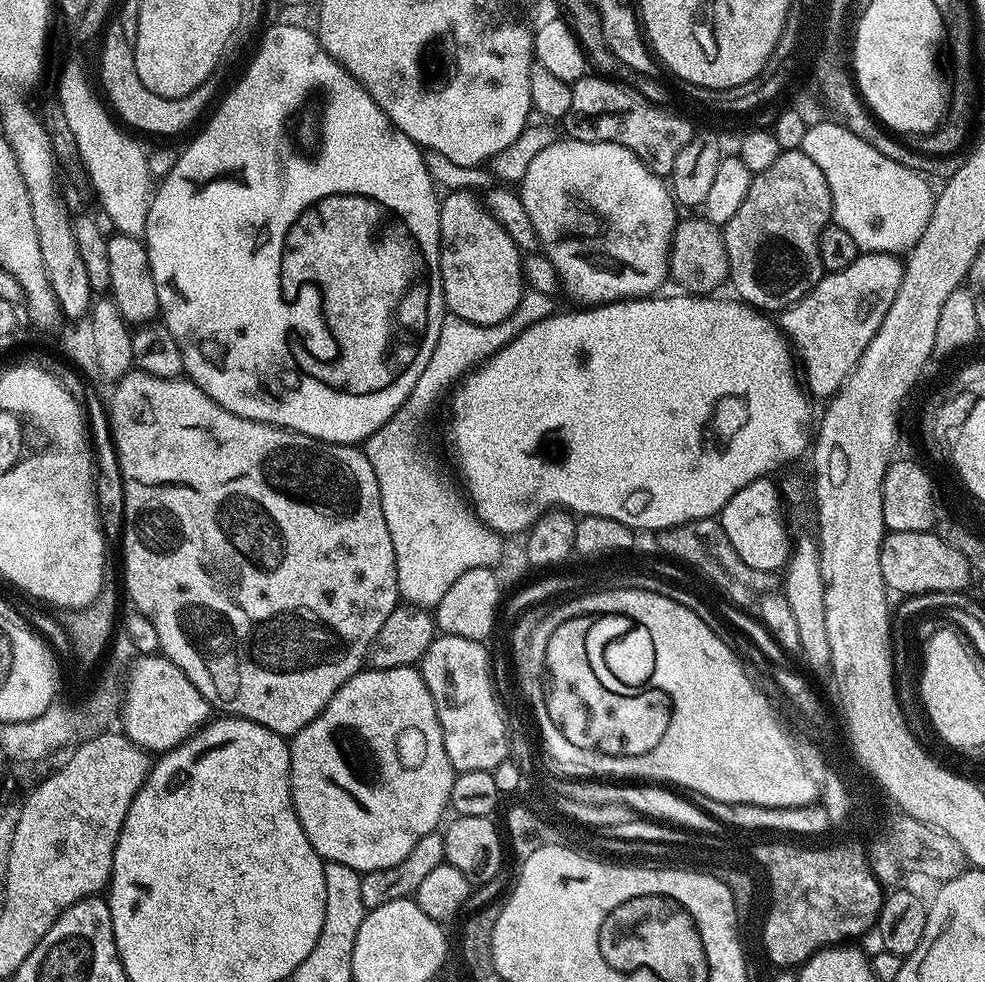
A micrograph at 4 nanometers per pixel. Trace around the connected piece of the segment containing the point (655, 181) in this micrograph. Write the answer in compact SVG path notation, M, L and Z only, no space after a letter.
M559 138L546 150L535 155L534 162L531 162L524 180L518 184L518 195L522 206L526 206L526 214L530 214L530 222L534 222L534 230L540 239L543 255L548 256L550 262L554 262L554 266L560 271L562 284L567 292L569 290L572 295L584 300L580 302L585 305L595 306L629 298L648 298L657 291L655 288L664 279L666 281L669 279L668 250L672 244L672 234L676 231L678 223L678 215L676 216L678 208L672 199L669 185L661 177L653 175L630 150L610 142L582 142L571 138Z

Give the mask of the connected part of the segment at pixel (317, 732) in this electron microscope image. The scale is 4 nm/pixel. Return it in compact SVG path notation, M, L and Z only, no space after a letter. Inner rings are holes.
M419 667L411 668L374 668L361 670L344 683L336 691L334 698L307 724L301 732L291 737L290 747L290 782L292 783L292 805L298 814L298 822L314 850L325 862L342 862L342 866L350 866L358 873L370 870L386 870L386 866L398 866L410 850L414 850L414 842L422 838L422 834L430 834L441 827L445 819L444 811L449 811L450 790L454 786L456 769L446 754L442 726L438 722L438 714L434 706L434 698L430 698L430 690L426 690L426 682L420 677Z

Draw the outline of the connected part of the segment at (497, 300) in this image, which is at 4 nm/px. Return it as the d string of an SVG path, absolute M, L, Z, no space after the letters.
M452 192L440 200L440 277L445 309L484 327L510 318L526 291L519 246L472 192Z

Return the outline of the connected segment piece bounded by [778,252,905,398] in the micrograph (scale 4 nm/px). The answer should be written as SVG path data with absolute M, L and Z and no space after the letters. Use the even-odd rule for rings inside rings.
M890 252L863 253L854 262L850 262L846 270L824 275L812 287L812 291L803 296L797 304L791 304L779 313L778 327L794 349L799 367L802 369L803 383L813 397L814 395L824 396L823 398L835 396L836 391L844 385L845 378L856 369L870 338L874 338L874 334L882 326L882 318L886 318L898 294L898 286L902 286L904 269L905 265L899 255Z

